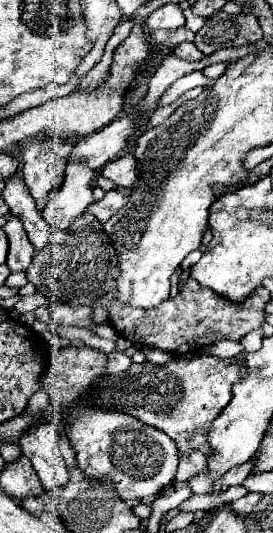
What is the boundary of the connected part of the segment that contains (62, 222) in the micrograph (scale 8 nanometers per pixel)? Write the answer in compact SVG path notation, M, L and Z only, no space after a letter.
M70 161L66 165L66 179L58 191L52 193L50 203L44 211L46 221L52 227L66 227L72 219L86 211L92 201L96 171L86 163Z

